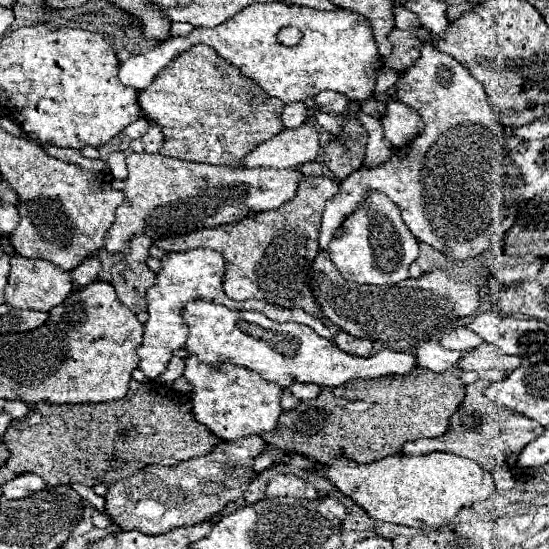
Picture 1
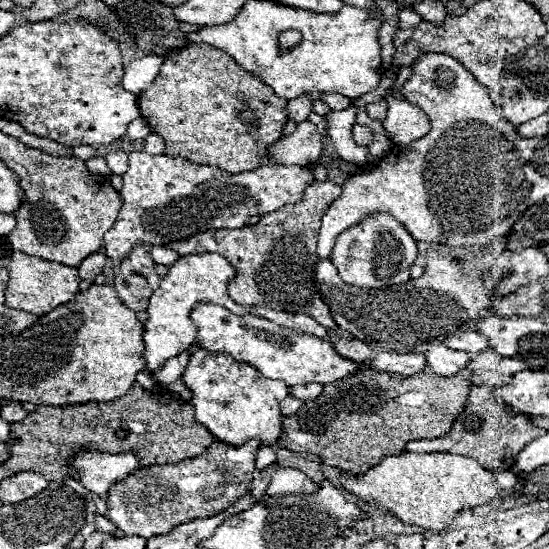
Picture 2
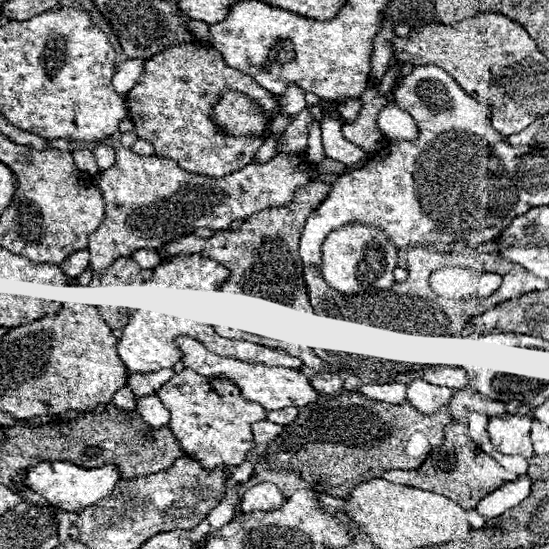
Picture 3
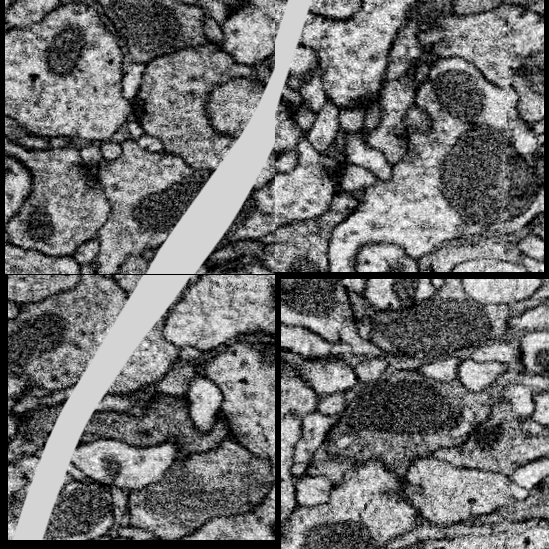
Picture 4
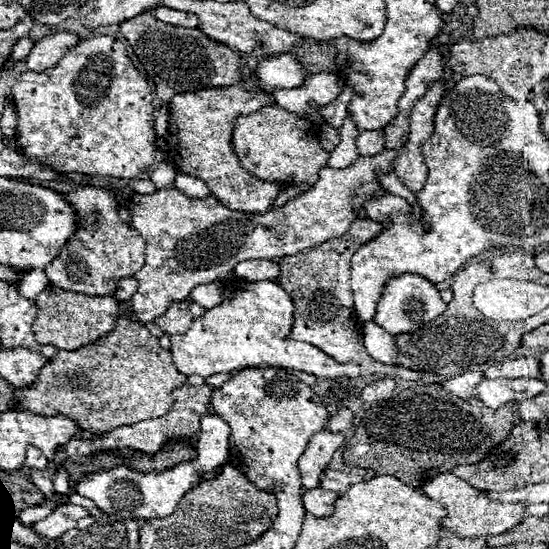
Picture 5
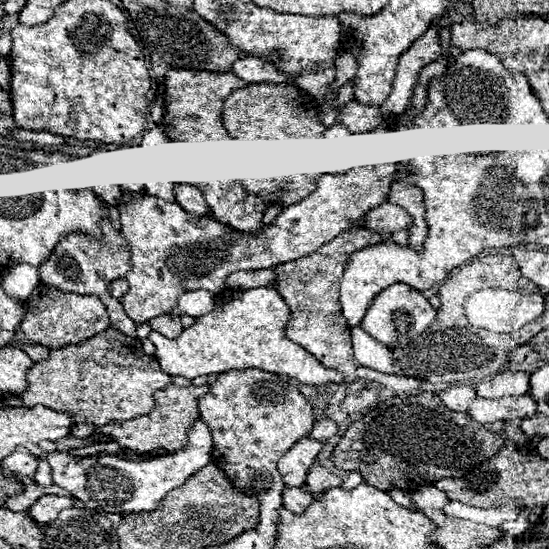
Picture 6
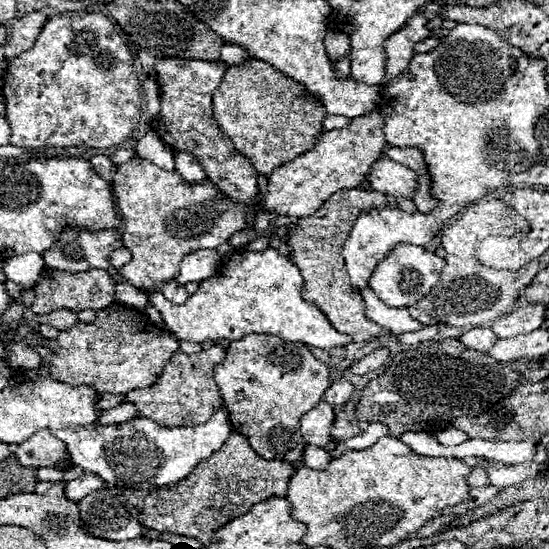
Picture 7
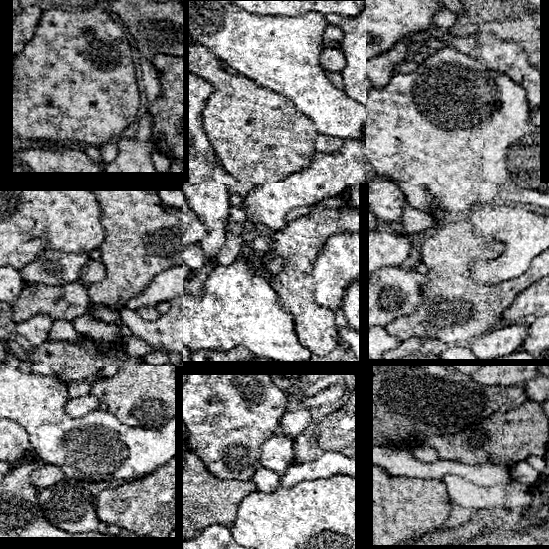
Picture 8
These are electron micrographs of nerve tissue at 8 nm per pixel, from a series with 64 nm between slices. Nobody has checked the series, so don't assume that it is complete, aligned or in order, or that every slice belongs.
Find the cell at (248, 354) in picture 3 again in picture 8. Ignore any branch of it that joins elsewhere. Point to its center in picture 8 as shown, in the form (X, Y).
(238, 310)

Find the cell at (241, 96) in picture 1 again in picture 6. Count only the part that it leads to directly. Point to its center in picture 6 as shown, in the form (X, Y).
(194, 97)

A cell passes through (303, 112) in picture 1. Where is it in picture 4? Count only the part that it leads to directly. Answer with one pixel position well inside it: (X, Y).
(313, 94)

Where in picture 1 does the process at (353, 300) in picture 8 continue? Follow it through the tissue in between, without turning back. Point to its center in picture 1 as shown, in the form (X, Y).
(374, 248)

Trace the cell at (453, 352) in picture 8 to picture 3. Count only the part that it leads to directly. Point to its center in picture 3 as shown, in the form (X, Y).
(395, 394)

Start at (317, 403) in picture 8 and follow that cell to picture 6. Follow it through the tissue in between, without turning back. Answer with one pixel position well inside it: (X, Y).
(360, 402)

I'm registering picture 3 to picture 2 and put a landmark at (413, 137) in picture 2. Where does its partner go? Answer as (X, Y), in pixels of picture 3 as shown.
(400, 141)

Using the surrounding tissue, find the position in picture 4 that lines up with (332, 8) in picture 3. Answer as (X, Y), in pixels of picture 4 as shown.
(346, 6)

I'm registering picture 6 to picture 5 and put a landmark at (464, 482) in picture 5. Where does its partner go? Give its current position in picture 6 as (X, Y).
(445, 497)

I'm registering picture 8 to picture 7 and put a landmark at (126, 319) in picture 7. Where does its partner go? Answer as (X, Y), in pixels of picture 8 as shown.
(98, 333)

